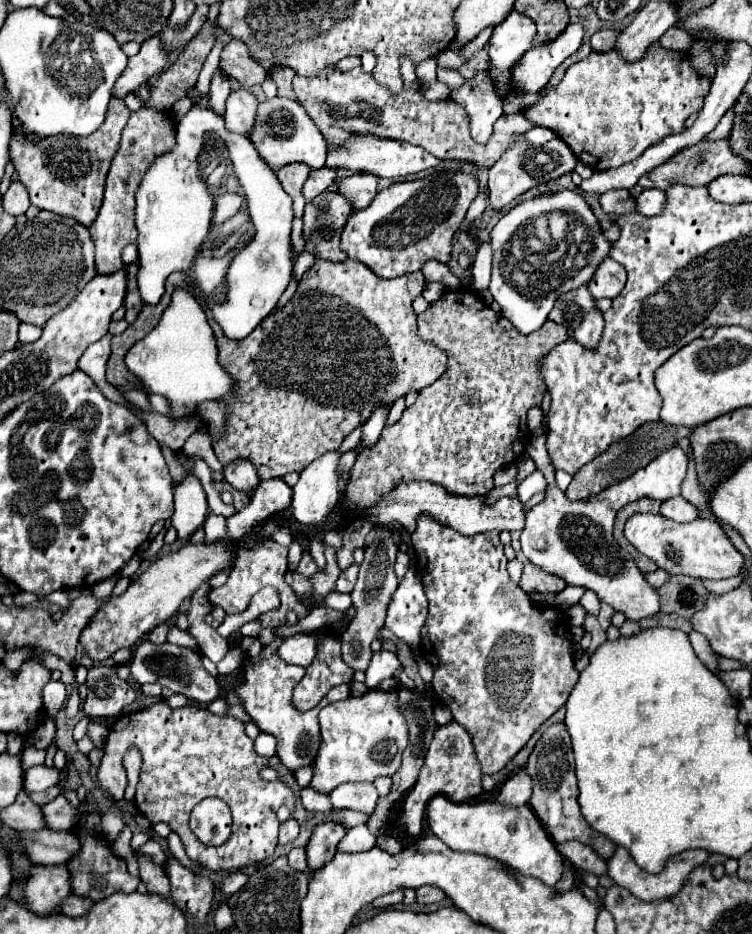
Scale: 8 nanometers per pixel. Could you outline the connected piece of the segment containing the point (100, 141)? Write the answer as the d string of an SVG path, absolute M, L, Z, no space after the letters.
M113 96L103 126L89 138L75 140L73 136L47 136L47 140L27 140L21 128L13 128L9 156L19 180L29 192L31 204L39 210L49 210L89 226L101 208L105 176L111 168L111 160L119 148L121 130L125 128L129 116L131 110L125 106L125 98Z

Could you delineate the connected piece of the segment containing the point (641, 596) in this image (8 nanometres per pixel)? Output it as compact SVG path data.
M546 390L540 407L544 414L543 433L531 440L527 453L534 461L536 468L545 476L547 490L545 490L545 500L527 512L525 528L519 538L521 552L529 558L531 564L539 566L545 572L557 574L569 586L585 586L593 590L599 596L599 600L607 602L615 610L621 610L629 620L655 616L661 608L659 594L645 580L645 574L639 570L635 560L625 550L621 550L621 546L613 540L613 522L615 522L617 510L633 500L655 498L665 502L669 498L679 496L689 458L679 446L675 446L663 452L661 456L657 456L645 468L637 470L633 476L605 488L603 492L591 498L571 502L565 496L565 492L561 492L555 486L555 468L551 466L546 448L550 404L551 398Z

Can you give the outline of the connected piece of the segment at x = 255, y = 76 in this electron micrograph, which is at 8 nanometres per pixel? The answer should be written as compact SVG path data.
M229 40L225 44L219 66L225 70L229 78L237 80L247 90L253 86L261 86L269 78L269 70L251 60L247 44L243 44L241 40Z

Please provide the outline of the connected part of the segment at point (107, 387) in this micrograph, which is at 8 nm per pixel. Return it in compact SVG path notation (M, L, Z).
M105 334L101 340L91 344L83 352L83 356L79 358L79 370L87 372L87 376L91 376L95 380L95 386L99 386L103 396L107 396L111 402L127 404L127 400L121 396L121 392L117 392L117 388L105 380L105 364L109 360L109 356L111 356L111 334Z

